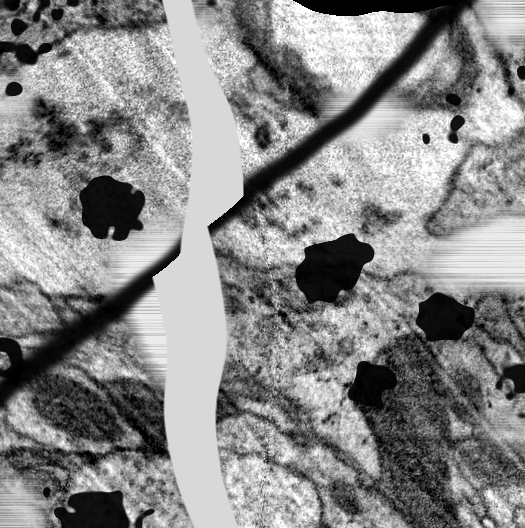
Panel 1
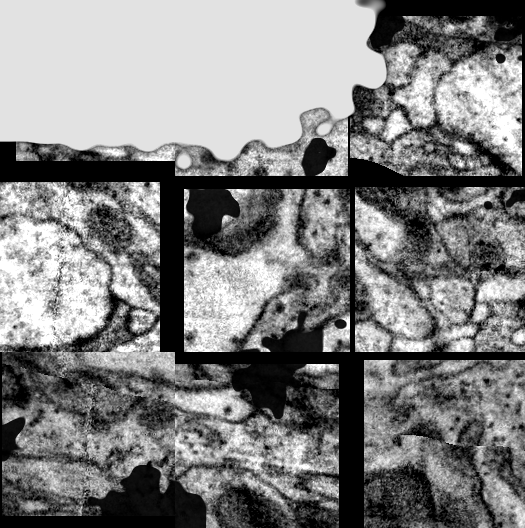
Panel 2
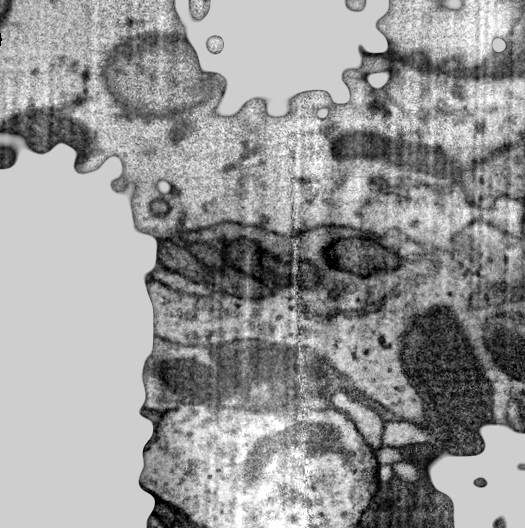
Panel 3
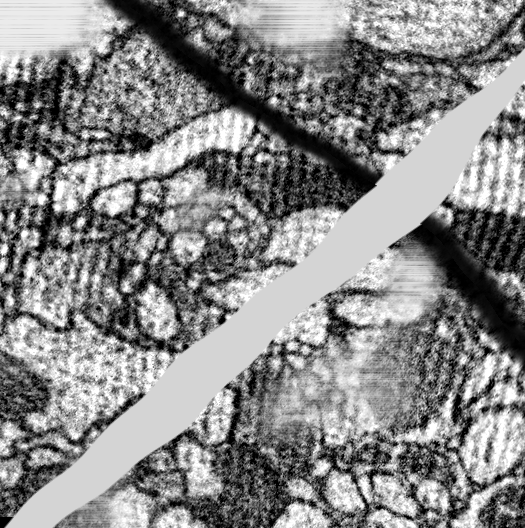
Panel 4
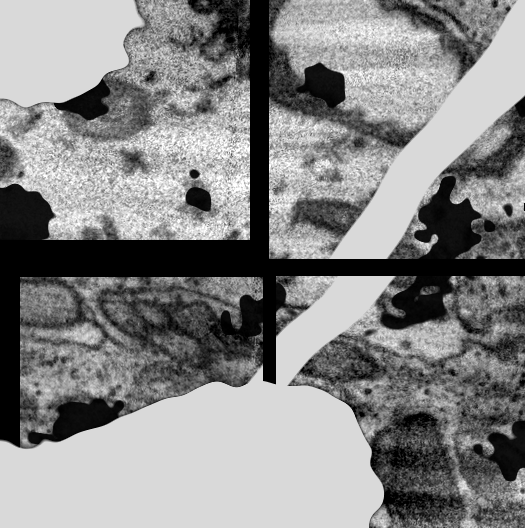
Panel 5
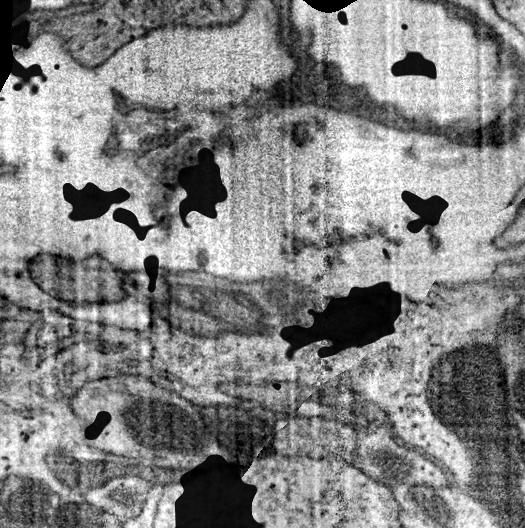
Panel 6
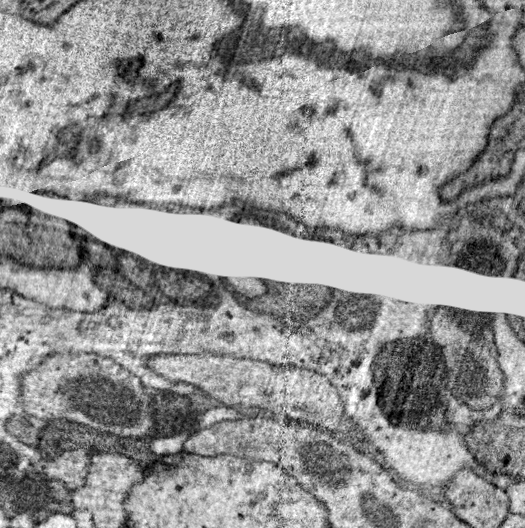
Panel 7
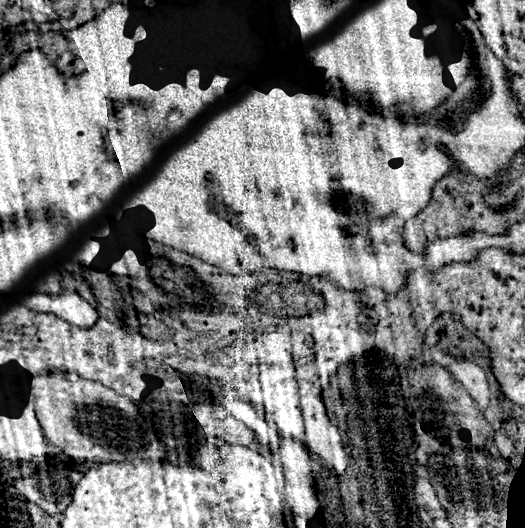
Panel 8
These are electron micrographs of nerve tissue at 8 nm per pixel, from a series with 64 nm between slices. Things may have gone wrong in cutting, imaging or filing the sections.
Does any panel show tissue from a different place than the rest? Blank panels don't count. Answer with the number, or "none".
4

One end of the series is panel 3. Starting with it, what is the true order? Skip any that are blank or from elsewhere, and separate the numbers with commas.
3, 5, 8, 1, 6, 2, 7

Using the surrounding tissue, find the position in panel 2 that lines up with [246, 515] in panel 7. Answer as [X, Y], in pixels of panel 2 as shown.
[26, 271]

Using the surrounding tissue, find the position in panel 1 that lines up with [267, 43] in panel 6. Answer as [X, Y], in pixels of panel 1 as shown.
[222, 41]

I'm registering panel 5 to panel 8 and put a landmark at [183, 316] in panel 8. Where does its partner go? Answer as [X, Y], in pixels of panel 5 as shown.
[197, 353]

